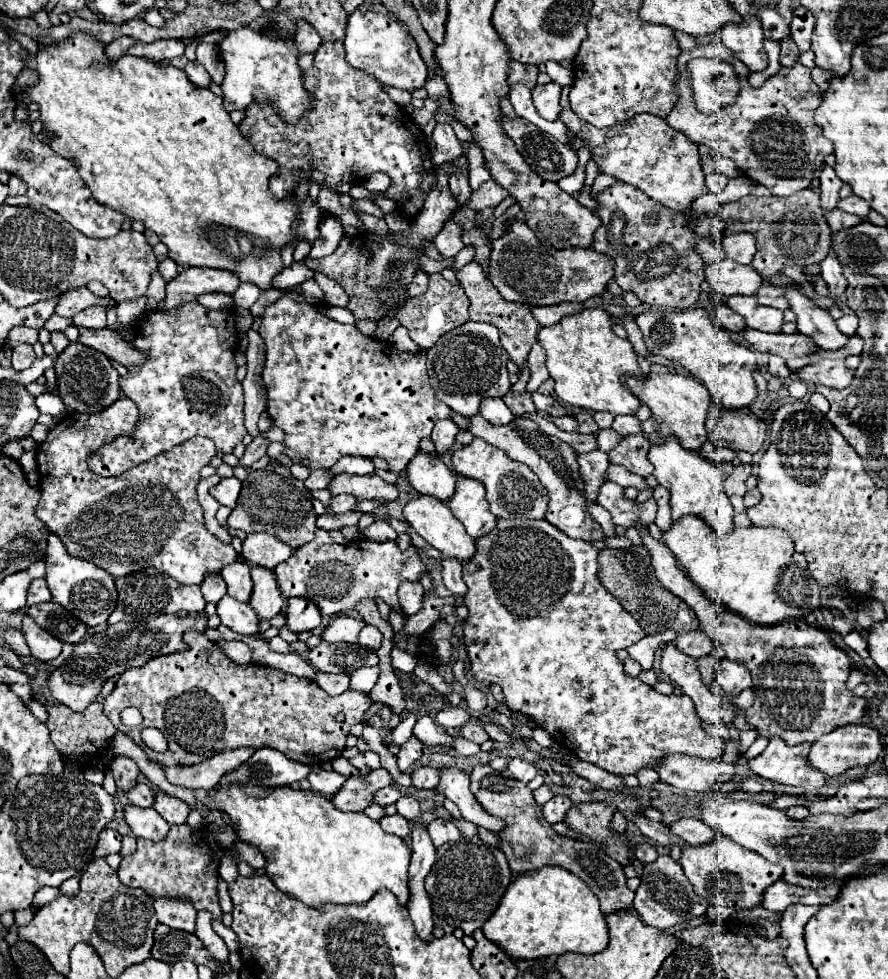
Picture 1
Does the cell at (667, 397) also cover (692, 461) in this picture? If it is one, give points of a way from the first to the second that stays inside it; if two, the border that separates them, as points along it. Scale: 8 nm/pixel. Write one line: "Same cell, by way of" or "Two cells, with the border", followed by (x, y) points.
Two cells, with the border (652, 418), (656, 420), (657, 426), (660, 427), (660, 431), (665, 436), (675, 436), (675, 439), (681, 443), (683, 448), (699, 451)

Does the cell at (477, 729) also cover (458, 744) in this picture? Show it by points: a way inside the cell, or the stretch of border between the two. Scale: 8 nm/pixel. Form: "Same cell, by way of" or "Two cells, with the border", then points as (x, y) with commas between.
Two cells, with the border (458, 733), (464, 739), (476, 742), (478, 745), (480, 745)

